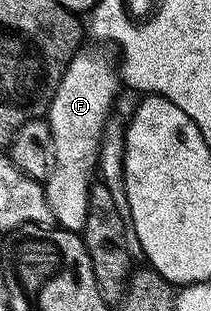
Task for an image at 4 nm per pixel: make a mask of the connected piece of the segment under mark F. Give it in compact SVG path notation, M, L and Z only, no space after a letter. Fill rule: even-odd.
M85 48L71 60L63 80L59 80L59 88L53 94L47 115L53 141L53 164L43 185L53 221L60 229L81 232L87 224L89 187L98 173L97 154L101 151L105 124L114 113L117 86L118 67L114 63L112 66L103 55Z

